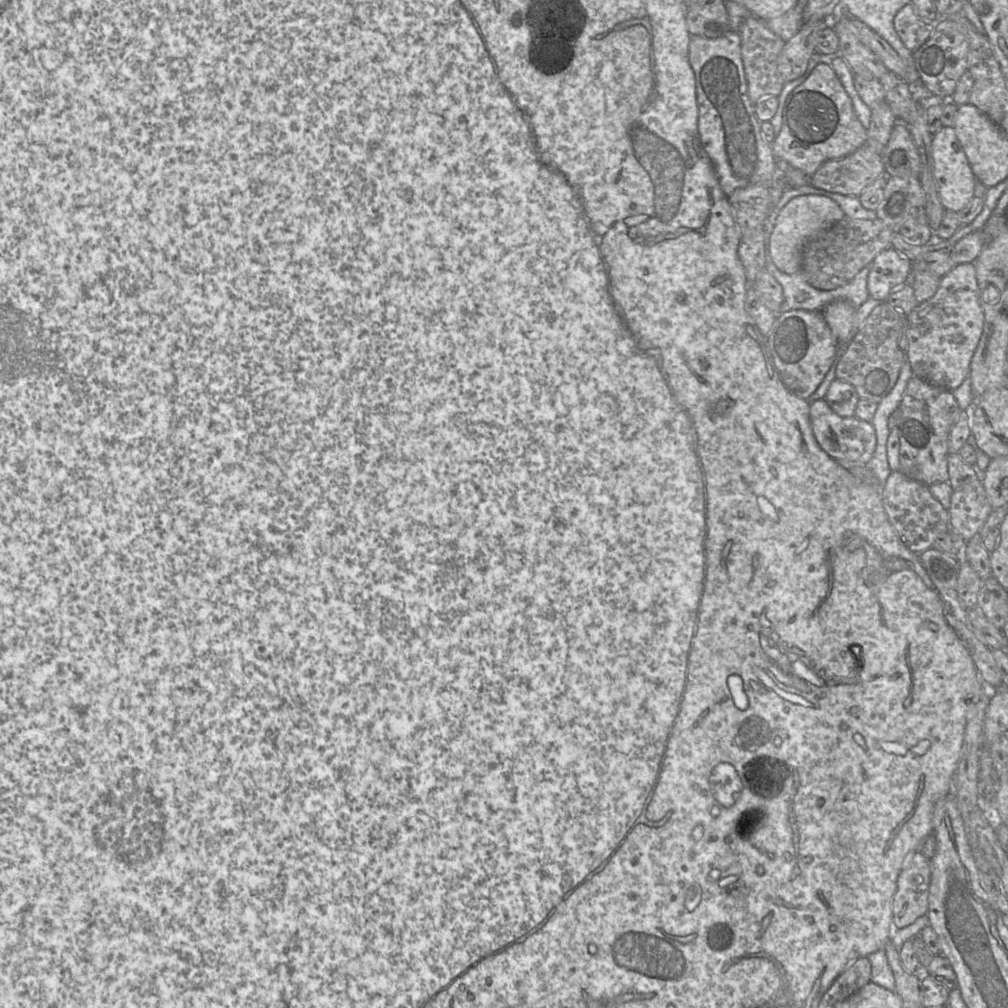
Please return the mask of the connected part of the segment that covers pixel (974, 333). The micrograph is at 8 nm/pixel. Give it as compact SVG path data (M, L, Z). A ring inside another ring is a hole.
M957 264L941 277L936 293L902 319L907 338L905 356L913 373L949 391L961 386L969 375L971 359L984 325L974 264Z

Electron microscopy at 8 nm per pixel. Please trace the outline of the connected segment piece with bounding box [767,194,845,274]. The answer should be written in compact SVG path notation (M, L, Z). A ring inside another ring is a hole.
M804 194L792 198L776 217L775 225L768 237L767 254L781 272L802 272L802 253L805 245L828 230L844 215L835 201L823 195Z

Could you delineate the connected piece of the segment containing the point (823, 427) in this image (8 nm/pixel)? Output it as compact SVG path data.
M825 400L810 403L810 423L819 446L836 461L848 461L867 465L874 455L877 445L876 431L871 422L856 417L841 417L836 414Z

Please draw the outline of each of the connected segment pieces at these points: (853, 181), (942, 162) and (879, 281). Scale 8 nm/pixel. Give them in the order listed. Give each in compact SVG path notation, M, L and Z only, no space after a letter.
M864 144L847 156L824 162L810 176L809 184L833 193L859 196L881 176L885 176L881 153Z
M944 126L932 139L933 175L946 211L960 212L973 199L977 181L953 127Z
M892 247L880 252L869 266L867 289L872 299L885 301L898 286L909 283L912 260Z

